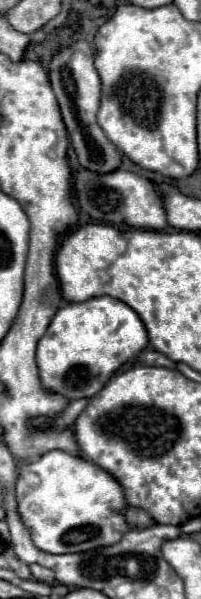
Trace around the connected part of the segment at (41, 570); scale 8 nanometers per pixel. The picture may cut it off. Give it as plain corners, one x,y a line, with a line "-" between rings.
31,565
31,573
37,581
43,581
43,583
53,583
55,577
53,577
53,571
47,569
47,567
41,567
41,565

